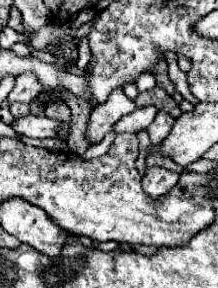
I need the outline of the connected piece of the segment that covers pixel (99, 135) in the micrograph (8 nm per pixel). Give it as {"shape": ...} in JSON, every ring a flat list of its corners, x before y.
{"shape":[[119,87,119,91,113,91,107,103,101,103,91,111,91,119,87,125,87,135,91,143,99,143,111,131,113,123,117,123,123,115,135,111,135,107,135,101,125,95,123,87]]}

